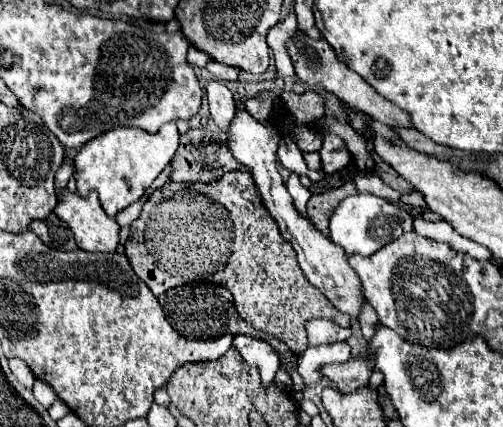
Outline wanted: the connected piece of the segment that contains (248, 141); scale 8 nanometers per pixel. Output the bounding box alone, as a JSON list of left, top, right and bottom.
[228,111,362,319]

